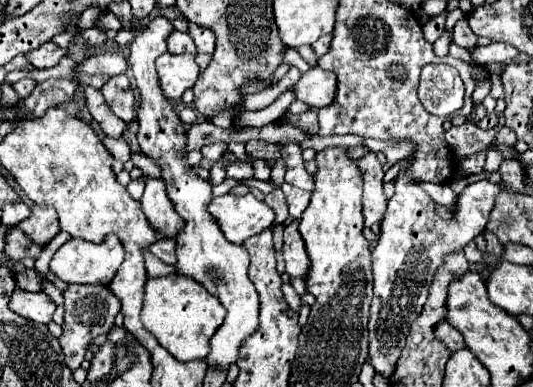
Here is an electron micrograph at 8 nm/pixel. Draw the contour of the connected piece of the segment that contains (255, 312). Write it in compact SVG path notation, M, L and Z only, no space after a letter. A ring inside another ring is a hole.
M157 16L151 20L151 24L141 30L133 42L131 42L131 56L129 64L133 70L133 78L137 82L139 90L139 110L137 110L137 142L141 146L141 152L149 158L153 158L161 168L161 178L167 188L167 196L171 198L177 214L185 220L183 230L177 234L177 262L175 270L181 276L189 276L197 280L209 294L219 298L219 302L225 306L227 316L221 328L215 332L215 338L211 338L211 352L207 356L209 364L215 364L223 370L227 370L233 362L237 362L237 352L247 338L247 334L255 332L255 326L259 322L259 298L253 282L247 276L249 270L249 254L243 246L227 242L223 236L219 224L209 214L207 206L211 204L213 192L211 184L199 178L193 168L187 164L187 150L185 150L185 126L175 114L169 100L163 96L163 90L159 86L155 60L163 52L167 52L167 36L173 32L173 26L167 18Z

